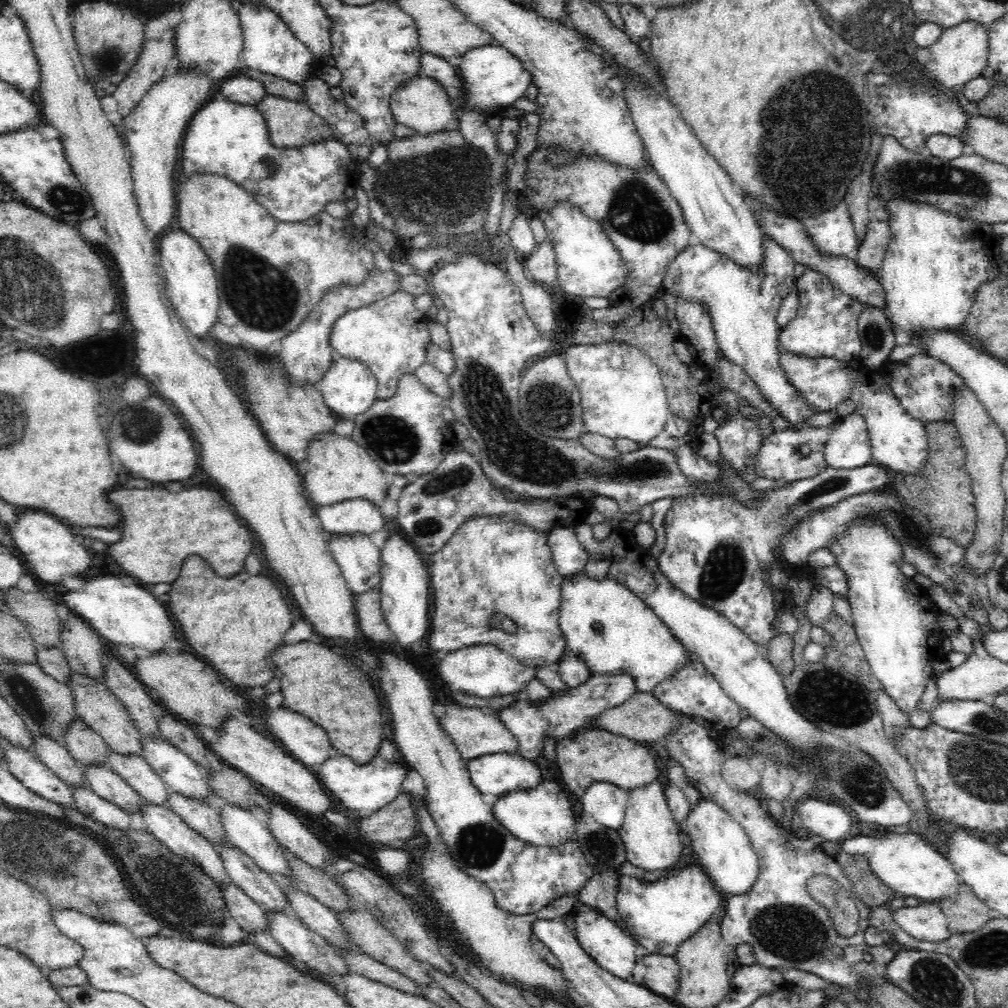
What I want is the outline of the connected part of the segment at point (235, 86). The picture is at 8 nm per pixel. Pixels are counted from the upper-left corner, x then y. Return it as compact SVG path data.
M238 75L238 78L232 77L232 80L224 82L220 86L220 94L222 98L236 104L254 105L268 95L261 82L244 75Z

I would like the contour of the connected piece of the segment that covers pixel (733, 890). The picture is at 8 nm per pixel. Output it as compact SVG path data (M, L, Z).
M702 796L688 813L686 826L697 860L718 890L730 895L748 892L759 875L759 858L735 816L729 815L717 802Z

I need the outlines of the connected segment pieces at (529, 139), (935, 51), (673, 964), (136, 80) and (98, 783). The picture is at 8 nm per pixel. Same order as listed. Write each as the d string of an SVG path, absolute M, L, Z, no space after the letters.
M533 113L524 114L519 118L520 130L518 131L515 153L512 155L512 170L508 175L507 186L516 193L526 186L523 177L526 174L527 158L538 146L536 136L539 134L540 116Z
M966 21L956 26L946 28L940 38L930 46L918 46L911 55L914 64L924 71L935 84L944 90L954 92L962 90L967 82L982 75L988 60L988 32L989 26L976 21Z
M641 953L646 965L643 986L654 994L672 1000L679 987L680 967L674 956Z
M166 28L159 39L143 42L137 61L112 94L117 100L120 116L128 116L138 106L144 94L161 80L166 64L174 55L174 28Z
M83 766L88 787L100 798L119 806L127 813L140 813L144 799L117 774L103 766Z

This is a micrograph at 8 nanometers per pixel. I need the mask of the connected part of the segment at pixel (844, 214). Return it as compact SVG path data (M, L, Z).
M844 199L835 208L804 219L803 224L823 256L852 258L858 249L859 241Z

